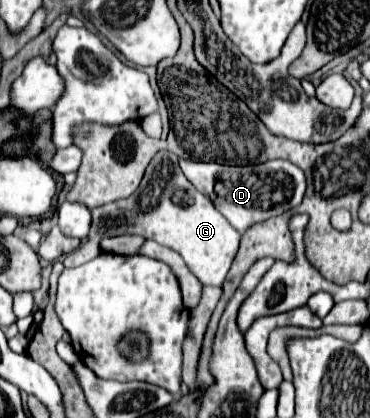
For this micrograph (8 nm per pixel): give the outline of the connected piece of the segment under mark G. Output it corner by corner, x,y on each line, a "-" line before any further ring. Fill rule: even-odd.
161,150
153,156
141,180
141,186
129,198
115,200
111,204
103,204
91,210
91,230
85,244
85,254
83,254
83,246
81,246
81,256
79,256
79,248
67,254
63,258
65,268
75,268
95,258
95,254
89,252
97,252
97,244
101,238
103,238
101,250
115,252
115,254
139,252
145,238
155,240
157,244
175,250
185,260
187,268
199,278
199,282
211,284
211,286
203,286
203,298
199,300
197,308
189,310
187,336
183,342
183,358
187,354
199,354
209,316
221,296
221,288
213,288
213,286
223,284
229,266
237,254
241,234
235,228
231,228
231,224
215,210
215,206
209,202
207,196
203,196
199,190
195,190
195,186
191,186
191,182
179,170
179,158
173,152
-
121,234
139,234
139,236
121,236

